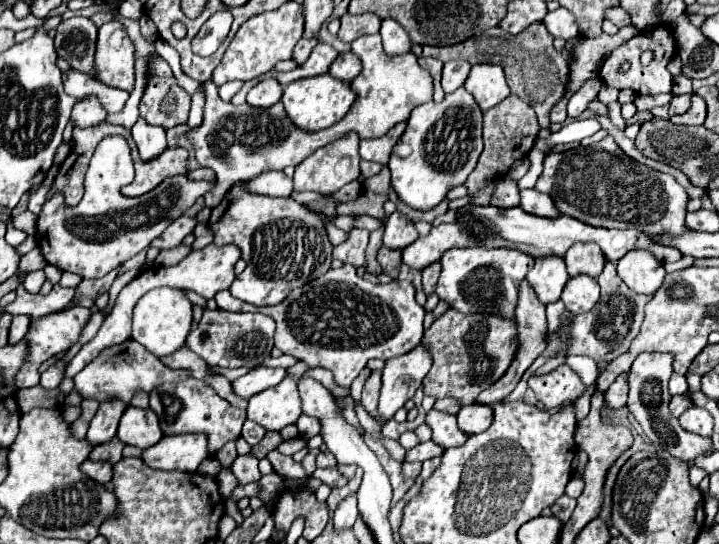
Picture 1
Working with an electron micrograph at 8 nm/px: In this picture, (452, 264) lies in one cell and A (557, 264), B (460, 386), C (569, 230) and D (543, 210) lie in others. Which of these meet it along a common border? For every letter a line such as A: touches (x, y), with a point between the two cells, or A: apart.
A: touches (530, 270)
B: touches (481, 313)
C: touches (488, 247)
D: apart

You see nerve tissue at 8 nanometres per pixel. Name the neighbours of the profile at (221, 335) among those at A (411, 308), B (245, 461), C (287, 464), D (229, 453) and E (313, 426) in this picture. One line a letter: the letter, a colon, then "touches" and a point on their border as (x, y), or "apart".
A: touches (254, 312)
B: apart
C: apart
D: apart
E: apart

